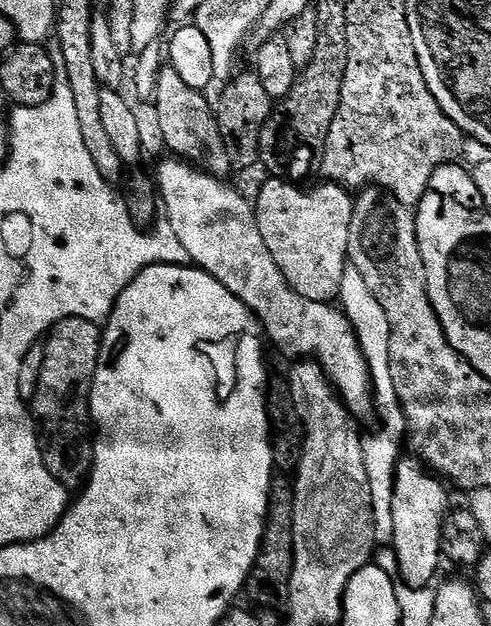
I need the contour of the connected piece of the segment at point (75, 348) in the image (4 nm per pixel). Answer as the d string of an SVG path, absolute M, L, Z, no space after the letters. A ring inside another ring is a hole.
M68 315L47 334L38 387L30 402L30 412L42 438L40 450L44 465L69 490L76 491L87 482L92 471L94 426L88 412L96 361L100 357L102 329L97 322Z

